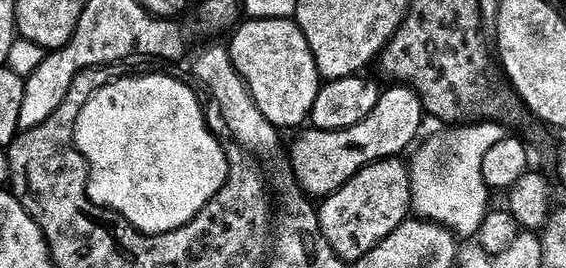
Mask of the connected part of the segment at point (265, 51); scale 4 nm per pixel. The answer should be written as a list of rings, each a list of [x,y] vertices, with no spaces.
[[[288,17],[245,19],[232,33],[233,42],[227,45],[229,54],[259,111],[279,131],[304,126],[309,121],[311,107],[315,107],[315,95],[319,95],[323,78],[296,20]]]

